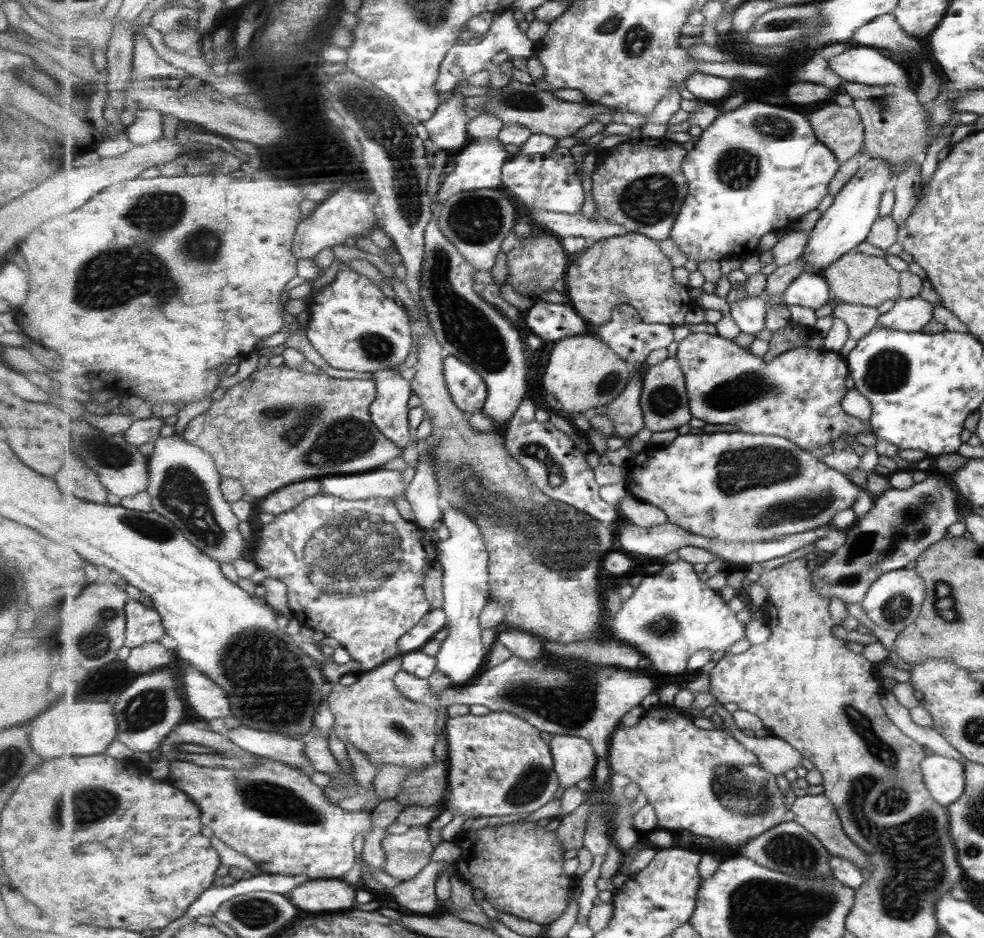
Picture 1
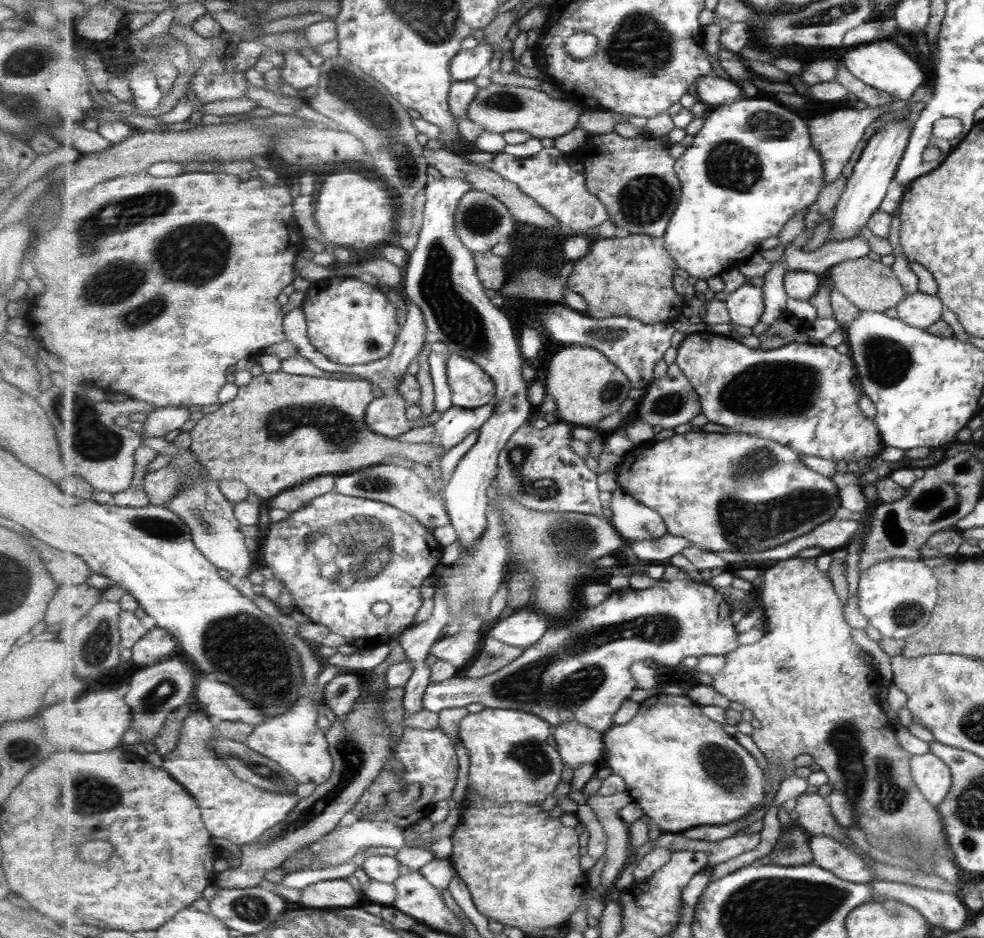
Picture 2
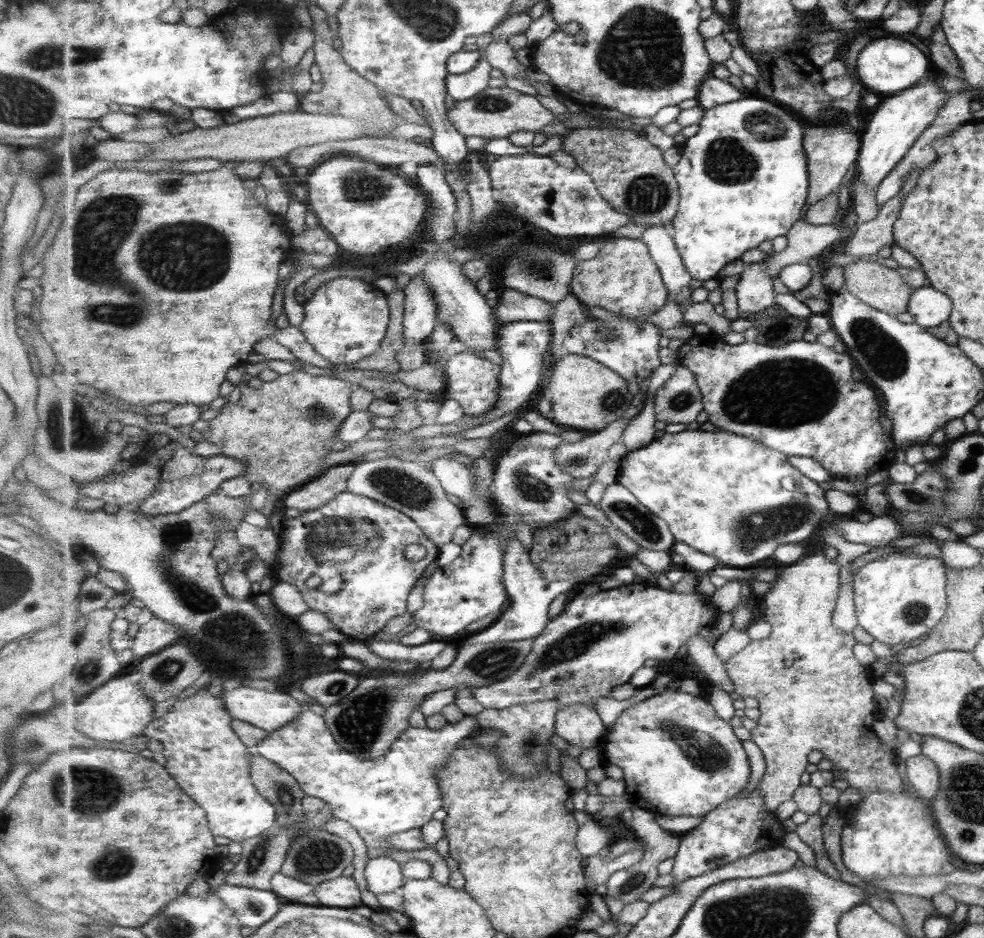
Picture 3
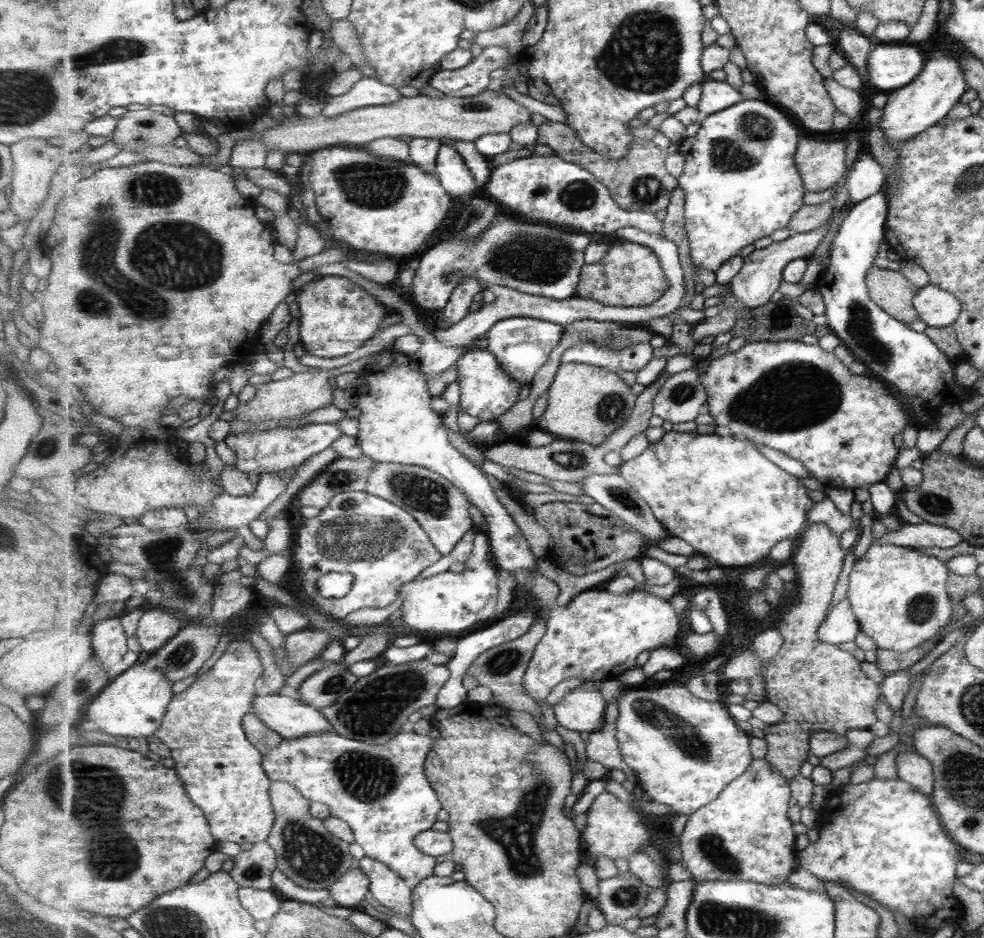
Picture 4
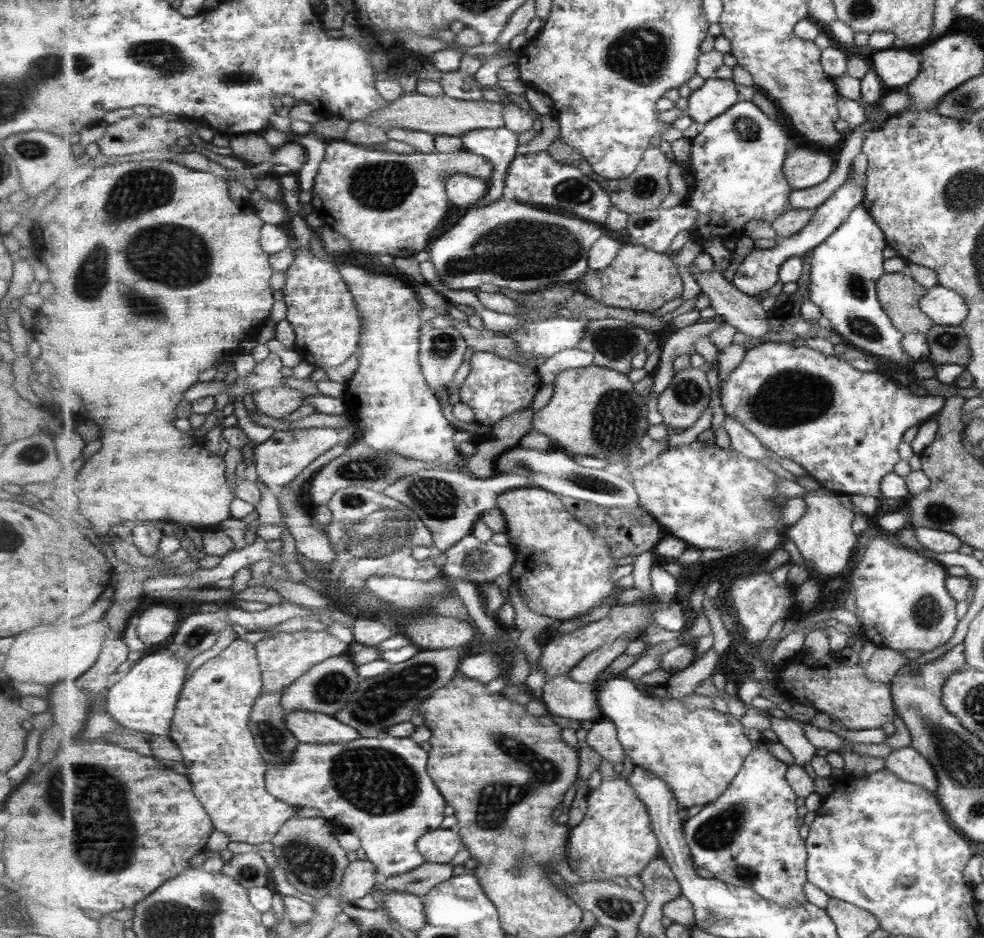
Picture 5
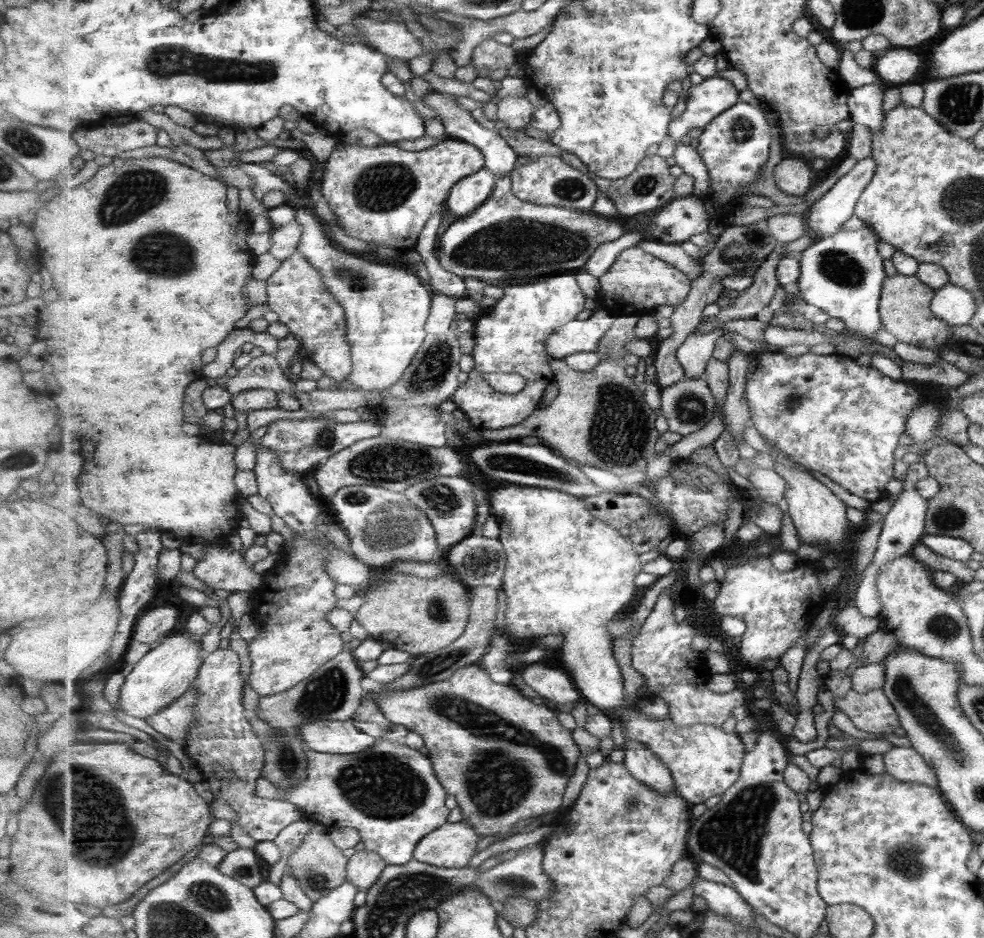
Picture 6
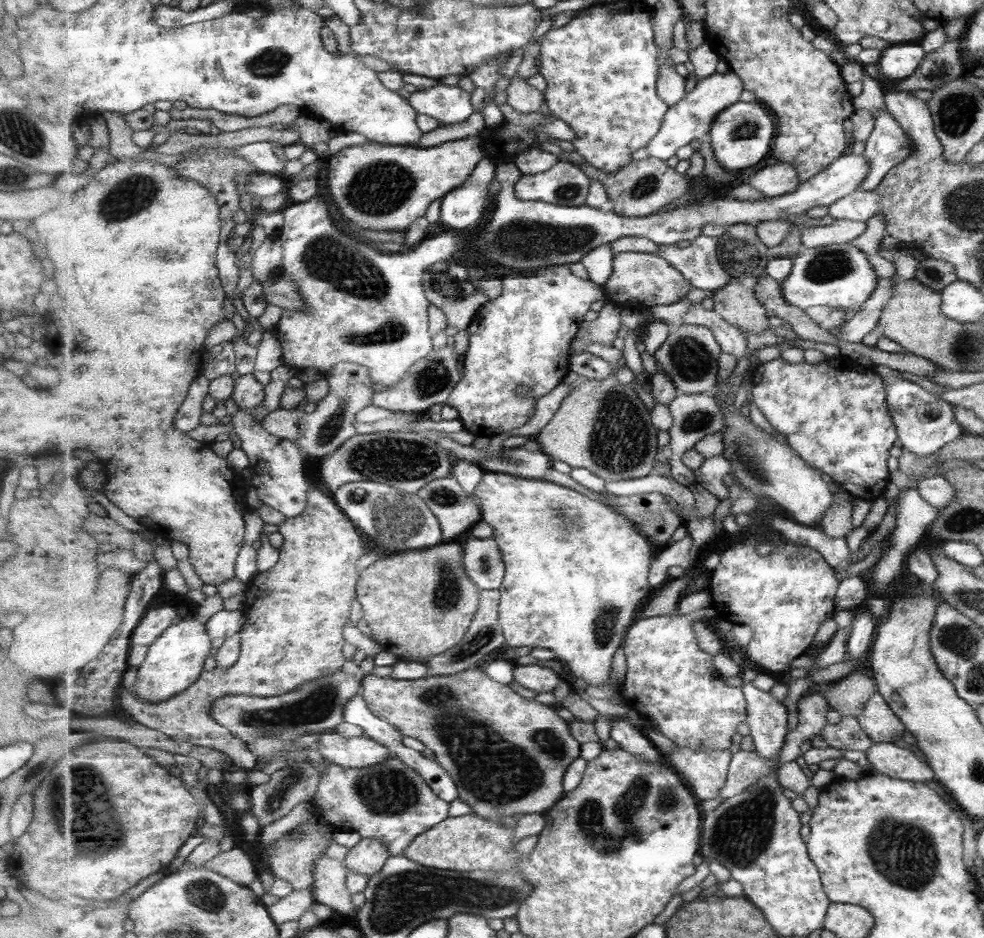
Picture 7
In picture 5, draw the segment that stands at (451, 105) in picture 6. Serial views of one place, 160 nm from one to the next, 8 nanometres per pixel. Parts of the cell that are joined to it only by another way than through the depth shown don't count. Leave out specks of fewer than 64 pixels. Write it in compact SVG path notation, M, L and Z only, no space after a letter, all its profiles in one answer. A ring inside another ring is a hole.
M505 126L498 129L470 130L462 139L465 150L484 156L494 166L494 173L489 178L489 191L473 208L489 206L507 196L506 178L517 157L517 133Z

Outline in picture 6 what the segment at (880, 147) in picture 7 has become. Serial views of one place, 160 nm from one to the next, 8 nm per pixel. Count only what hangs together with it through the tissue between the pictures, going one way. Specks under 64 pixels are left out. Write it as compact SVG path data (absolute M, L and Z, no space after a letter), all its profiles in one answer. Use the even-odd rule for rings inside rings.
M878 83L867 84L852 89L849 106L852 114L851 120L855 123L867 125L872 132L882 130L885 114L882 109L882 94ZM871 154L867 158L857 162L854 167L845 175L837 180L817 202L815 202L806 213L806 225L808 226L809 236L817 236L818 239L835 236L843 231L847 220L854 216L861 195L867 189L871 177L875 174L875 161Z

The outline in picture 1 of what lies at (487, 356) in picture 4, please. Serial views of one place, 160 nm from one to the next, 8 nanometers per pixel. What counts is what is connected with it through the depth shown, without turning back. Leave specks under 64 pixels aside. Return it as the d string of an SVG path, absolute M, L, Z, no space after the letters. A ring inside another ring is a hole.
M446 355L444 369L455 404L468 415L483 410L489 394L483 375L475 367L451 355Z

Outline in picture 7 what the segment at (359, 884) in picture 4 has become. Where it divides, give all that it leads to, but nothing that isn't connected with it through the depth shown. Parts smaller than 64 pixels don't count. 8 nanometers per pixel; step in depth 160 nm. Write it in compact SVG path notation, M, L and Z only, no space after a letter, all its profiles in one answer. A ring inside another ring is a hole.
M361 838L349 850L345 857L345 865L349 870L372 877L386 865L390 850L378 838Z

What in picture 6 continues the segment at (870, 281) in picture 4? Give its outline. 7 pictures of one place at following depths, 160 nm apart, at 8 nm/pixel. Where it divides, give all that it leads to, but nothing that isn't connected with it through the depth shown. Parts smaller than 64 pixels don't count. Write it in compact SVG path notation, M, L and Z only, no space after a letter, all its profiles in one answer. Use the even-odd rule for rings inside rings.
M895 274L890 278L886 277L886 280L882 282L881 296L878 300L878 315L882 330L893 335L897 342L933 350L939 354L942 351L941 347L947 343L947 339L950 339L951 329L942 319L935 318L930 310L933 297L934 290L915 276Z

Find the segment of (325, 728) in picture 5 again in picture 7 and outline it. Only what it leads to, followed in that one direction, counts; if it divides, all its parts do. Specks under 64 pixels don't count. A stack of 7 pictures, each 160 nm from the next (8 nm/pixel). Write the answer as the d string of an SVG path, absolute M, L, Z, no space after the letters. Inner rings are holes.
M334 730L321 734L315 748L326 762L346 768L367 768L391 759L391 750L369 736L343 738Z

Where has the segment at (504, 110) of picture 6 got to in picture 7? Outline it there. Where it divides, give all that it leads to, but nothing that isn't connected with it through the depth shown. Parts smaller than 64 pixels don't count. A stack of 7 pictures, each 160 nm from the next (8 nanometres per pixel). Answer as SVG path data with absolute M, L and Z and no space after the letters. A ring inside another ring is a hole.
M518 71L513 75L505 91L507 92L506 102L515 110L525 114L537 112L543 104L546 104L545 90L537 90L535 86L527 84Z

